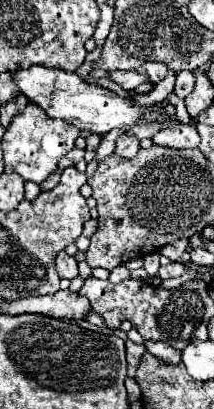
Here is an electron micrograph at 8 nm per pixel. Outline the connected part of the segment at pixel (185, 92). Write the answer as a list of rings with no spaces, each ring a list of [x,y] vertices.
[[[179,72],[173,92],[183,100],[193,92],[193,86],[195,86],[195,76],[191,72]]]

